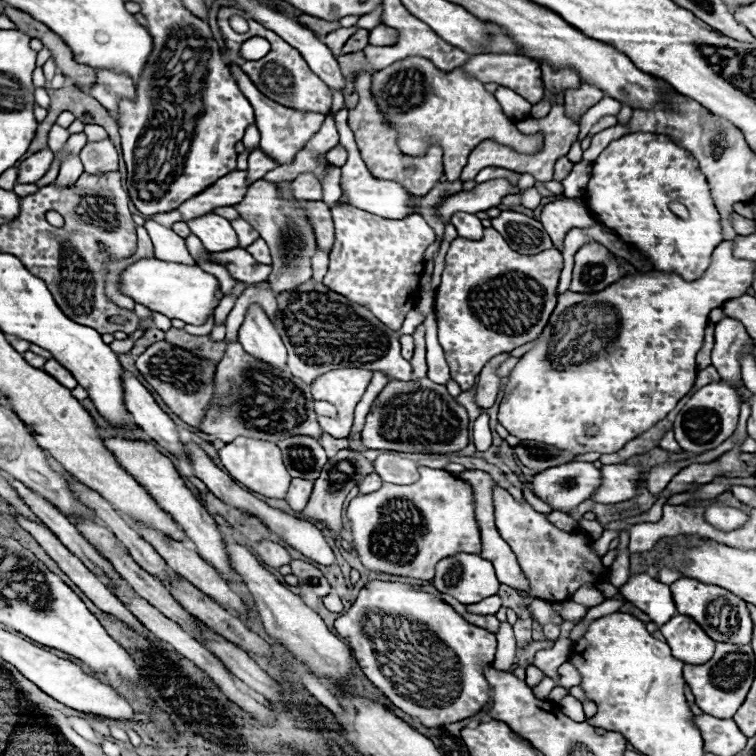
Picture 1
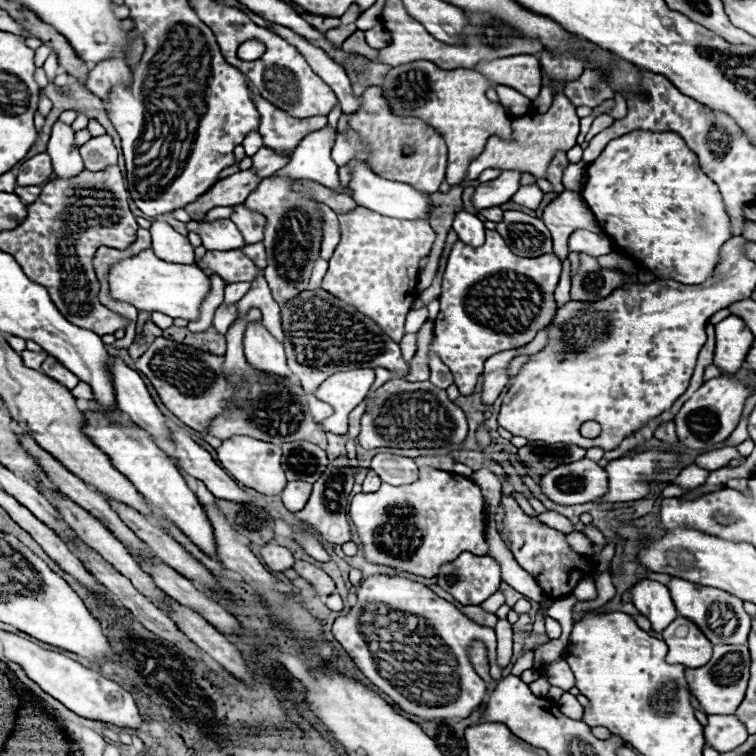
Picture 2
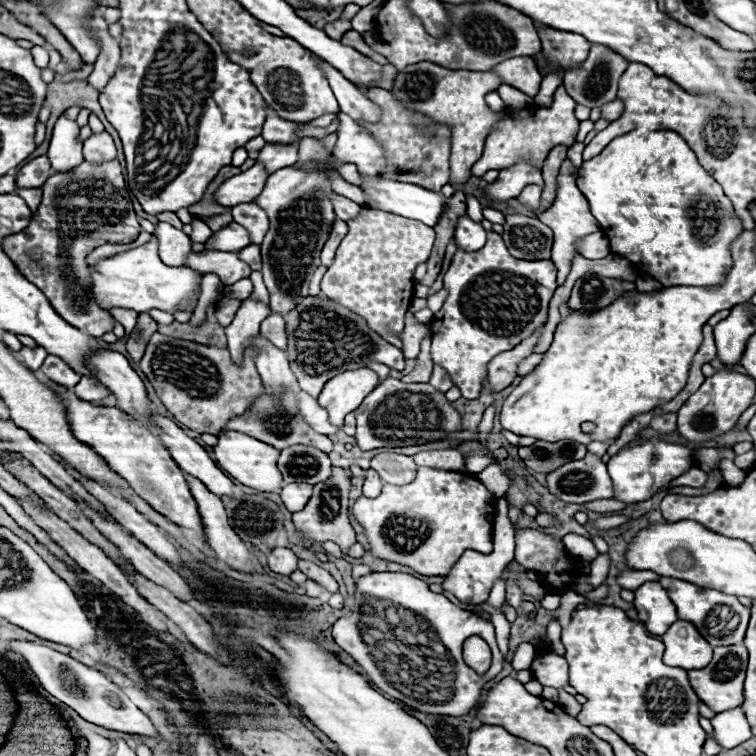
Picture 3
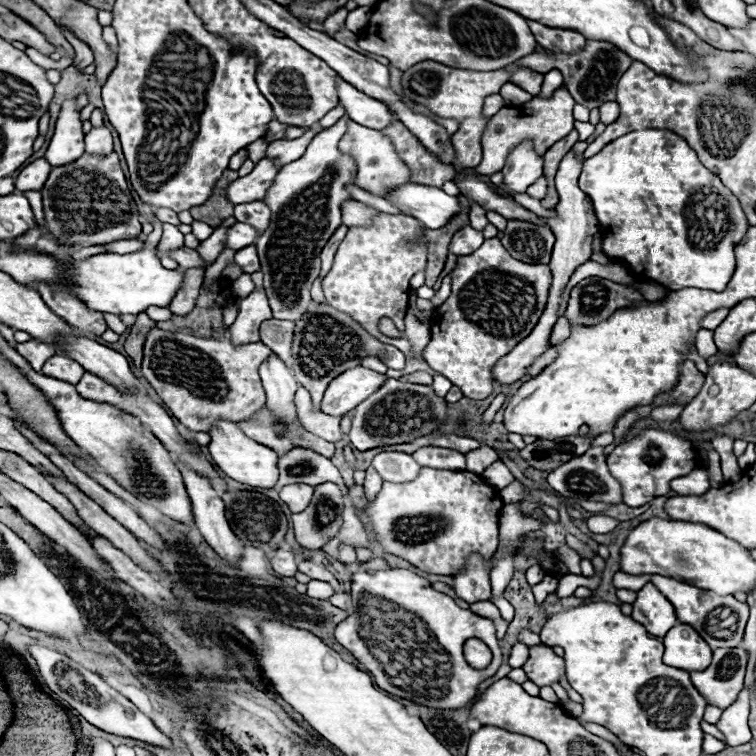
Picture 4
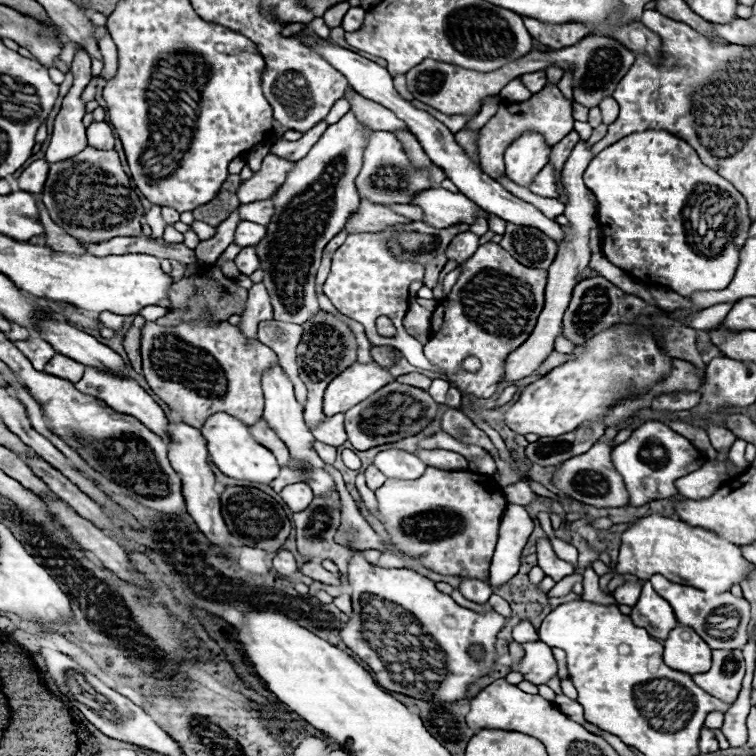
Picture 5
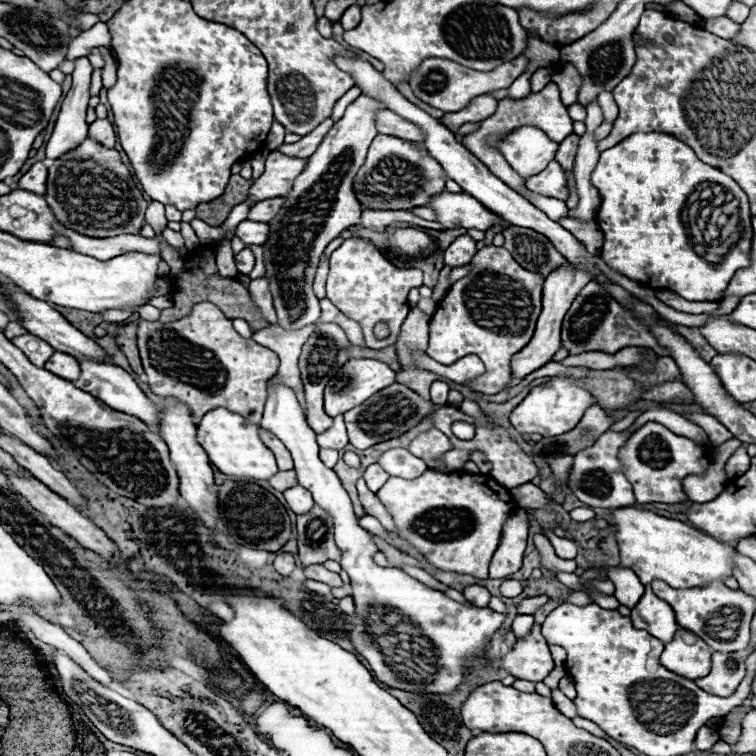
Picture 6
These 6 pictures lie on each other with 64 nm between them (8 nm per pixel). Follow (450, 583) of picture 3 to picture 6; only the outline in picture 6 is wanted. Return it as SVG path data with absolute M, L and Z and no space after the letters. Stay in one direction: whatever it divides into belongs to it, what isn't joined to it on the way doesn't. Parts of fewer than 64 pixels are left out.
M468 586L464 588L464 598L468 602L472 602L474 606L478 608L486 608L488 606L488 600L490 600L490 592L484 588L484 586Z

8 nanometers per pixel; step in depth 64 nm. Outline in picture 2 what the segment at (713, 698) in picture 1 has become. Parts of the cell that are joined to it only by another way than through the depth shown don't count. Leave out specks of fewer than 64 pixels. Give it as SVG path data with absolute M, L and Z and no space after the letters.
M718 644L714 646L712 660L702 668L686 668L686 680L690 692L698 698L708 714L734 714L740 702L744 700L744 690L748 684L750 652L748 646L740 644Z

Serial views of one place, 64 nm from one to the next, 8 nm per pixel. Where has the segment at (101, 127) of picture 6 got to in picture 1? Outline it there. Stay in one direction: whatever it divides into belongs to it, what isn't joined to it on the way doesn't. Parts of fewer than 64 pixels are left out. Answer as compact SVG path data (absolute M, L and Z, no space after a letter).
M110 138L88 142L80 150L80 160L88 174L104 174L104 172L118 170L118 152L110 142Z

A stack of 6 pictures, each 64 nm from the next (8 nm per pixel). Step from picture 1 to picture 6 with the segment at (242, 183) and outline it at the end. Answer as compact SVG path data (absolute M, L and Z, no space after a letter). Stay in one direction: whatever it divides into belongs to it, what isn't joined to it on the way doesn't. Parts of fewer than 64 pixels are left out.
M272 152L266 158L264 174L258 180L254 180L248 200L260 202L264 198L276 198L280 194L288 194L292 190L294 180L300 176L300 170L304 170L306 164L308 158L294 158L282 152Z

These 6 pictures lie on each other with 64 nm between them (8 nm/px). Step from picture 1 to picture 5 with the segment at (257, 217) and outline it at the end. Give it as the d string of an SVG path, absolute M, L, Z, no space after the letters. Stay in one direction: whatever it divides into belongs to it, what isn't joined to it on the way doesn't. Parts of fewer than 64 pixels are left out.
M348 112L336 124L328 126L310 154L296 162L284 186L276 192L274 216L264 240L256 246L264 270L264 284L274 306L274 320L304 324L320 310L314 292L320 254L324 246L344 230L348 218L360 206L354 178L362 168L368 134L372 134L372 128L362 124L354 112Z

